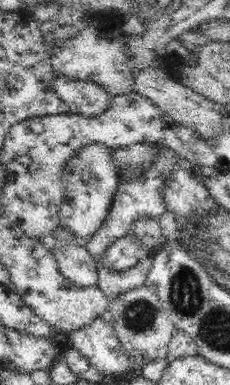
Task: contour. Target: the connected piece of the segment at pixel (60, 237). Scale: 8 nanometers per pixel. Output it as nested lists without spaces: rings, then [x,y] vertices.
[[[57,228],[48,241],[61,274],[77,287],[95,287],[98,282],[96,256],[87,250],[85,242],[69,229]]]

